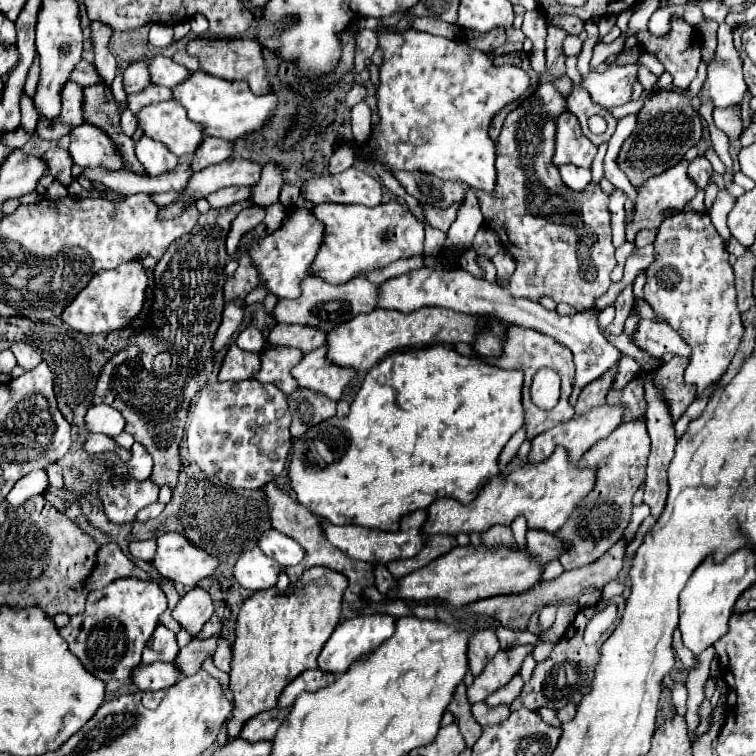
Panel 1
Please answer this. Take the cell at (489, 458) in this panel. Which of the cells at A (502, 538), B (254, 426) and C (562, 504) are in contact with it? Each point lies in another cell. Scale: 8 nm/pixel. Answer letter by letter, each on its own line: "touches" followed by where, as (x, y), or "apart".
A: apart
B: touches (291, 453)
C: touches (463, 502)

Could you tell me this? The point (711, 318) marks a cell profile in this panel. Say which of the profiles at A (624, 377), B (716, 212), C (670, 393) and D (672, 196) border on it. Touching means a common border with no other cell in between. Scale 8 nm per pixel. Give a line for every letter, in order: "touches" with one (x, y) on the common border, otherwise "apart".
A: apart
B: touches (715, 228)
C: touches (686, 381)
D: touches (676, 213)

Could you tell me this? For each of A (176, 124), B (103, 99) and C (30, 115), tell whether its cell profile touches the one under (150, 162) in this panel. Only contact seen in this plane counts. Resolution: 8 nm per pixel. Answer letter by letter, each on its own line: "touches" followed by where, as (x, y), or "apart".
A: touches (162, 144)
B: touches (139, 160)
C: apart

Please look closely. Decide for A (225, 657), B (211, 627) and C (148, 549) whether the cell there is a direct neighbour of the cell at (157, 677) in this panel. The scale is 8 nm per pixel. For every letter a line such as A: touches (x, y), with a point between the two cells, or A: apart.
A: apart
B: apart
C: apart

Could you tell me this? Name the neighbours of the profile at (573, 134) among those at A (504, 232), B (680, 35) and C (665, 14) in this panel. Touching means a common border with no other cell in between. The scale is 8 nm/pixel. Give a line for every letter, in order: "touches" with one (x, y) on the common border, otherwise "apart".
A: touches (555, 138)
B: apart
C: apart

